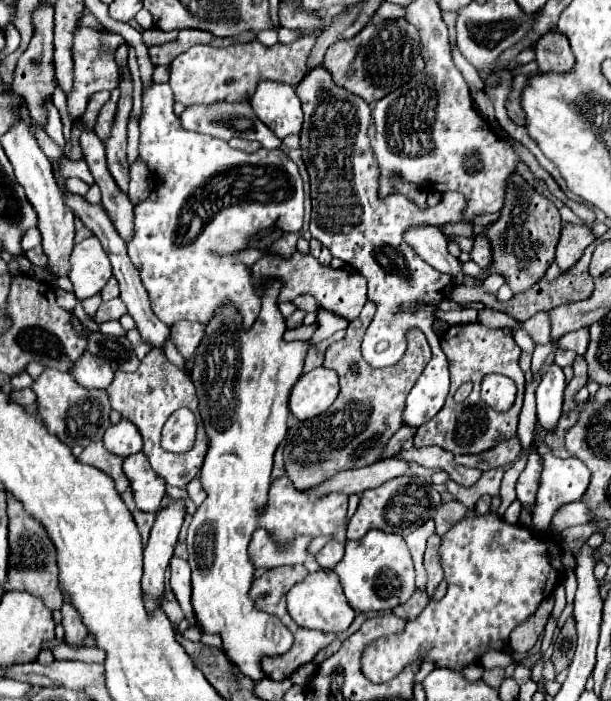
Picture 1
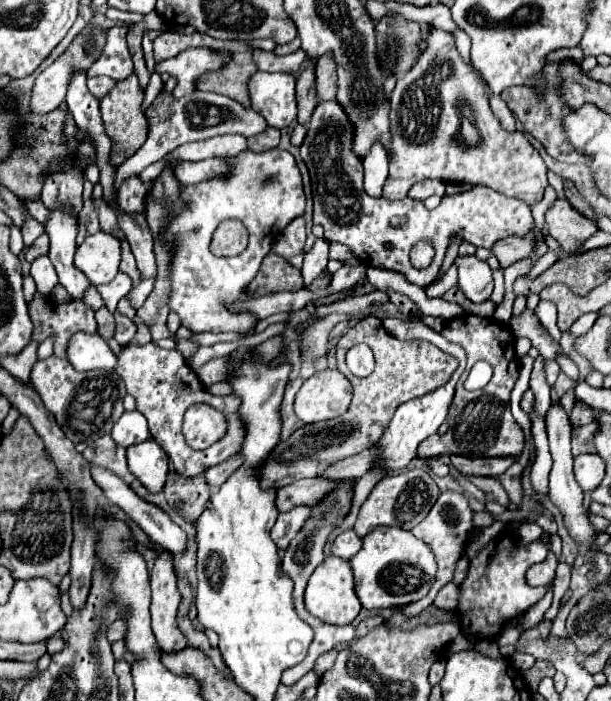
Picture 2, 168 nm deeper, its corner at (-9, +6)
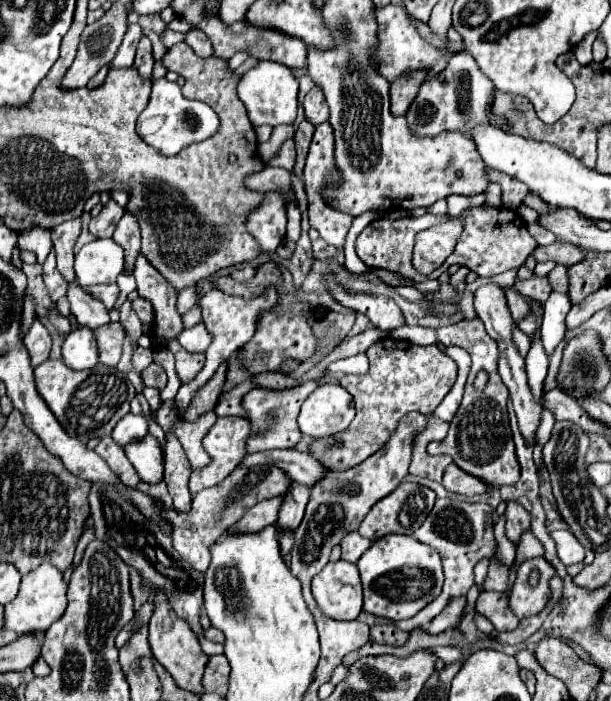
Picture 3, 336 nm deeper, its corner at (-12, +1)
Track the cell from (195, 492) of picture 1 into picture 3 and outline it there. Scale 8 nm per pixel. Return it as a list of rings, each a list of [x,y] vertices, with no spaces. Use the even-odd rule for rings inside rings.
[[[264,450],[264,452],[254,452],[254,454],[246,454],[244,460],[240,462],[240,466],[250,468],[256,464],[276,464],[280,468],[284,468],[296,482],[312,488],[318,482],[318,468],[320,464],[316,460],[312,460],[310,456],[306,456],[306,452],[298,452],[298,450]]]

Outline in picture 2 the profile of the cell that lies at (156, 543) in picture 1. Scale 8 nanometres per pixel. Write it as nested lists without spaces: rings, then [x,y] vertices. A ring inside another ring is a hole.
[[[163,553],[155,559],[151,571],[151,629],[157,639],[157,645],[163,653],[177,653],[187,647],[185,635],[177,627],[177,605],[181,595],[177,591],[173,575],[173,559],[169,553]]]

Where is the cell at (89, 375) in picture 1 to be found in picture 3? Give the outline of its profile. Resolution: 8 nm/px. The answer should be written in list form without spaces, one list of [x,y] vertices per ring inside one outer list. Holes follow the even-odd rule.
[[[90,328],[72,330],[62,344],[64,364],[72,370],[90,370],[98,366],[98,344]]]

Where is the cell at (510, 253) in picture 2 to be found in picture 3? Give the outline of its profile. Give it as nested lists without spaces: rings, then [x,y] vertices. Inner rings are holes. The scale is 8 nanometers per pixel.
[[[554,242],[550,246],[536,246],[536,250],[532,252],[532,256],[536,258],[536,262],[546,262],[546,260],[554,260],[558,264],[564,264],[564,266],[572,266],[576,262],[580,262],[586,254],[572,246],[572,244],[560,244],[560,242]]]

